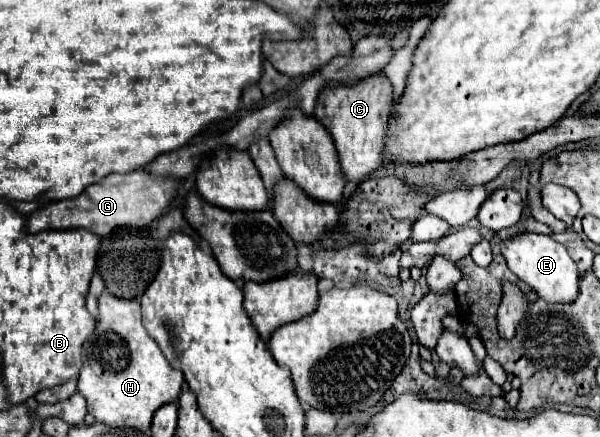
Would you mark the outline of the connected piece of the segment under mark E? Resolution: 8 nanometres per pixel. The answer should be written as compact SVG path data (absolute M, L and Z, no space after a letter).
M522 233L512 239L502 239L500 249L508 263L508 269L526 285L530 285L544 301L564 303L564 301L574 301L578 297L576 263L568 255L568 251L552 237L540 235L540 233Z

